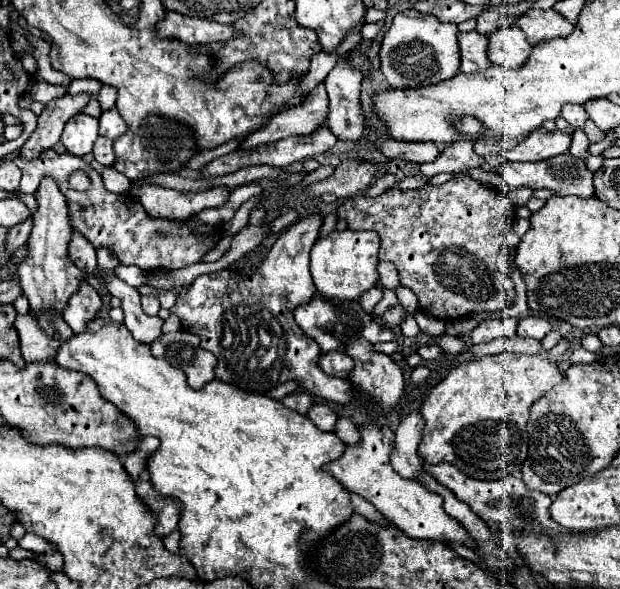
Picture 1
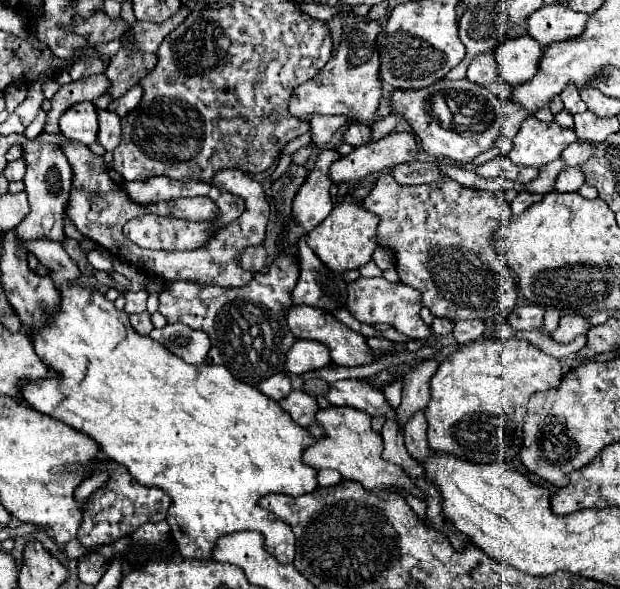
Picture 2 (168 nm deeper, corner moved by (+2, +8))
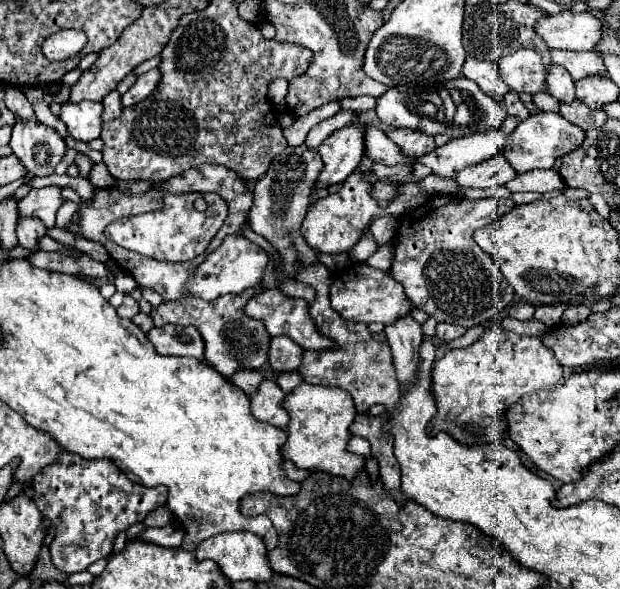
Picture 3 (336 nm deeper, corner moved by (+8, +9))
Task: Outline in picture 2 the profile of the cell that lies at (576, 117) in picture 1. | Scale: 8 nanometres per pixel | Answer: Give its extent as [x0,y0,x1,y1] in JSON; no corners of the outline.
[561,83,587,113]

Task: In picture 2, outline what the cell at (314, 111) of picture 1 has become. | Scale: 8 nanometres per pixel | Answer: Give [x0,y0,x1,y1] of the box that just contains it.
[289,11,381,121]

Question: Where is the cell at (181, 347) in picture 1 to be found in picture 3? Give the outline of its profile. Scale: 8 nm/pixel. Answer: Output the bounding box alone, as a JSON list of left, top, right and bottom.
[147,324,205,360]

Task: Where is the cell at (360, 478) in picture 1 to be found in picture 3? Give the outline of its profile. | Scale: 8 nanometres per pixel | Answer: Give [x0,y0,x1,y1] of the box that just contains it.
[281,384,367,482]

